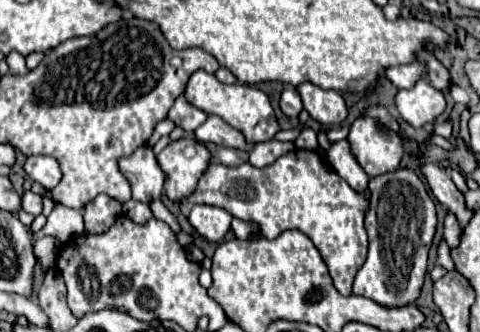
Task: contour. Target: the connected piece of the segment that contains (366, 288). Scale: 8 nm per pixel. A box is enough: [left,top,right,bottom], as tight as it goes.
[352,169,438,305]

